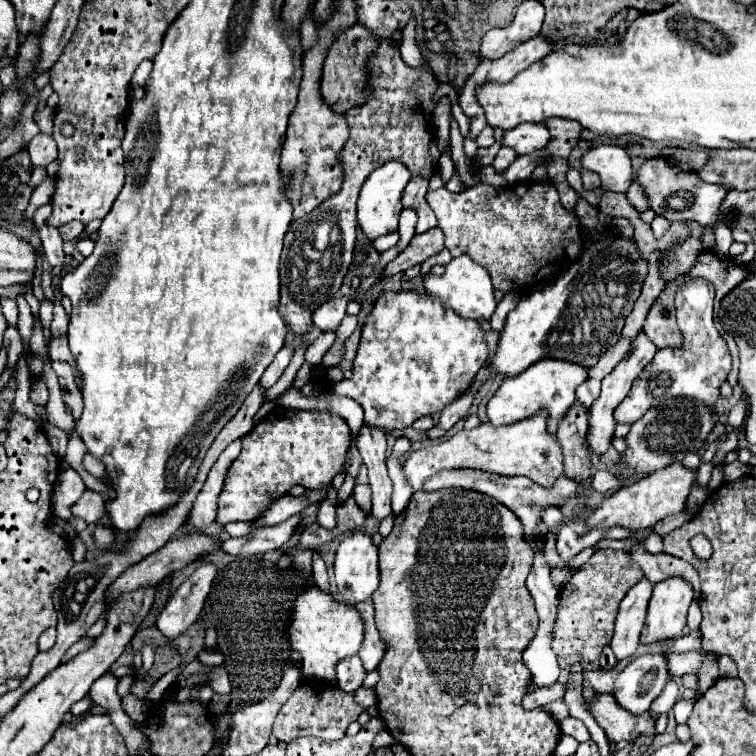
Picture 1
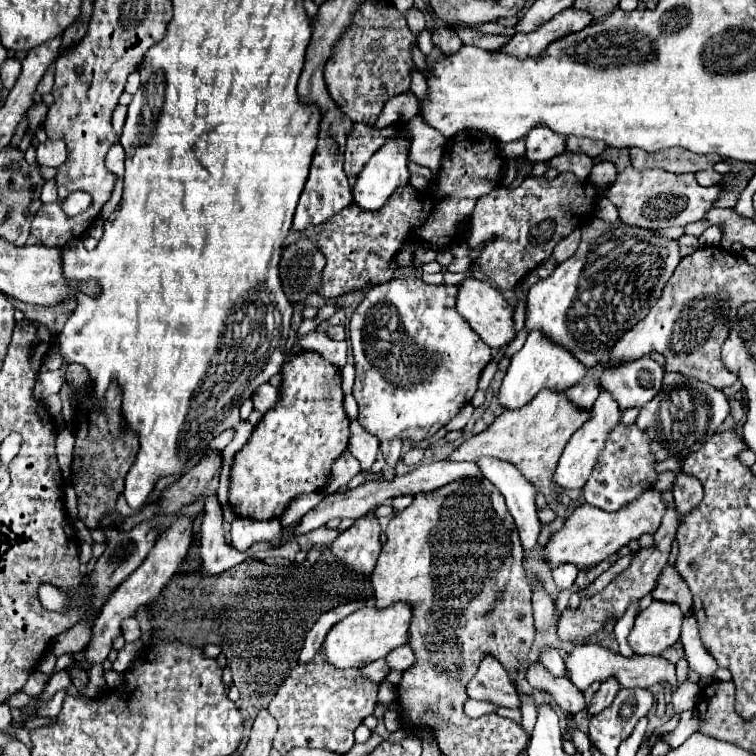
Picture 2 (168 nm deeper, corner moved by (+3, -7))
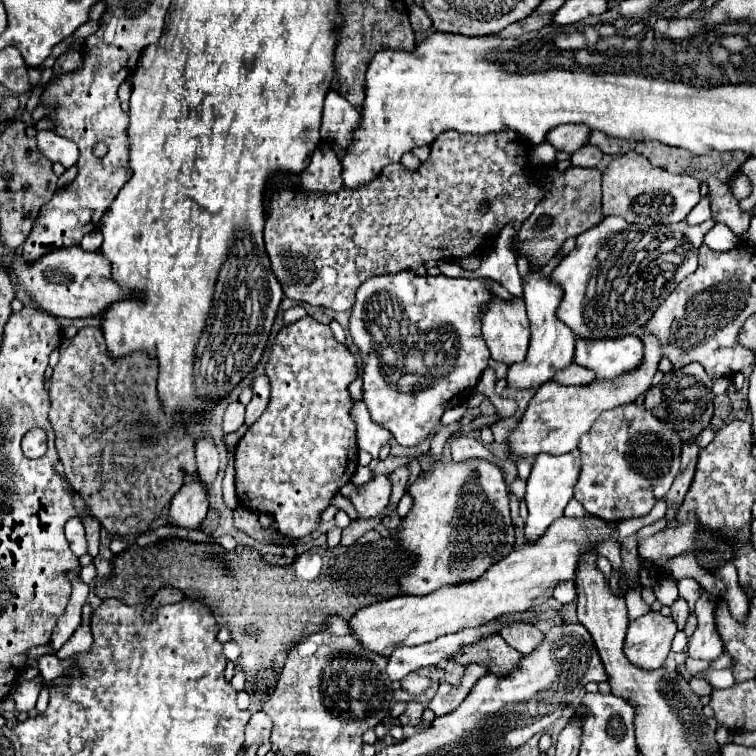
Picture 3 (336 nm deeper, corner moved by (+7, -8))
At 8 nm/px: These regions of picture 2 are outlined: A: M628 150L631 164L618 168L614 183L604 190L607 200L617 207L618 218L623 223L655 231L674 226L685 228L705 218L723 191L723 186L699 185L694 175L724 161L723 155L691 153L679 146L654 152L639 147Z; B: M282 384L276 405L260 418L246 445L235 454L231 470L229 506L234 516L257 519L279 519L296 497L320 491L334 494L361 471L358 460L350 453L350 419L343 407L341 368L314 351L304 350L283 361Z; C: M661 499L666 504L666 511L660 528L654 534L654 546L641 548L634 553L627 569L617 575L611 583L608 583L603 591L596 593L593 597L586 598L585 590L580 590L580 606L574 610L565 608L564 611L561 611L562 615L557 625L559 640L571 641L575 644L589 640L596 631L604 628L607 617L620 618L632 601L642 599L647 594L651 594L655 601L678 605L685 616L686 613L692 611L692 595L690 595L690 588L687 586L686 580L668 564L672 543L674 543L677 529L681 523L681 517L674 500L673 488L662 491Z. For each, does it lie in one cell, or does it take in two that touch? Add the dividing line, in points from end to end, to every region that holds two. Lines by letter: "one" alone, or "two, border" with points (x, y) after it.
A: two, border (630, 164), (636, 167), (657, 167), (670, 172), (691, 172), (693, 174)
B: two, border (348, 450), (333, 463), (332, 471), (328, 482), (322, 489), (323, 491)
C: two, border (667, 563), (658, 575), (655, 585), (650, 591), (651, 593)

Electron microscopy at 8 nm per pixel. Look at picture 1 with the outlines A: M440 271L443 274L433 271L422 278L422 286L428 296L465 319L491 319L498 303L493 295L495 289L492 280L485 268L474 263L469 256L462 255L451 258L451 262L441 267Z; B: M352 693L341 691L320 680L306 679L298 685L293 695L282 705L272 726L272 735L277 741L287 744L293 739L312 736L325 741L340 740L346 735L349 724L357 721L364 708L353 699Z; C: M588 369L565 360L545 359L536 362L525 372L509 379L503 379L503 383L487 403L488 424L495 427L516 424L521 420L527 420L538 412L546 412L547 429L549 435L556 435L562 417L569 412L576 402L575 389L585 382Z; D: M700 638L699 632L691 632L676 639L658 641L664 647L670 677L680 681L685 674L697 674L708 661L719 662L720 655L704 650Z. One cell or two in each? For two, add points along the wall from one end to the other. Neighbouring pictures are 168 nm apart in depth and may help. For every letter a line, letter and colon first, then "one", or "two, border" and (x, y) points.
A: one
B: one
C: one
D: two, border (701, 648), (683, 651), (666, 655)

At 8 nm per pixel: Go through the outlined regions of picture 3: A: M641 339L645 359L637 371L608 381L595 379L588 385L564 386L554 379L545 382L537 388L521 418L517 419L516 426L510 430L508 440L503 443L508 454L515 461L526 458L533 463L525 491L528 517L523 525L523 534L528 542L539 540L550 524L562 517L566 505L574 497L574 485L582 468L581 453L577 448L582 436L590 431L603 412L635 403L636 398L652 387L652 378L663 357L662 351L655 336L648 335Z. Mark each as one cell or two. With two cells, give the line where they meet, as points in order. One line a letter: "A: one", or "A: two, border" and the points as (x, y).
A: two, border (576, 447), (559, 455), (538, 454), (532, 460)

